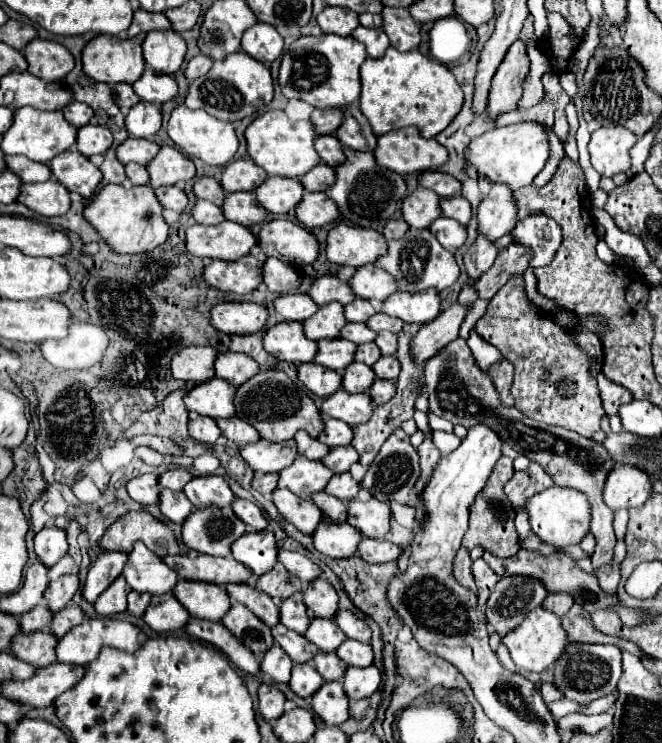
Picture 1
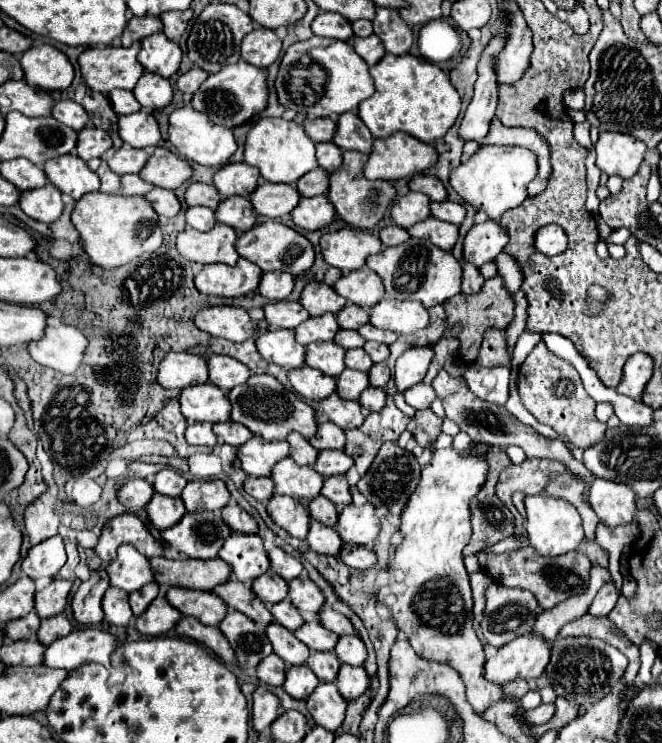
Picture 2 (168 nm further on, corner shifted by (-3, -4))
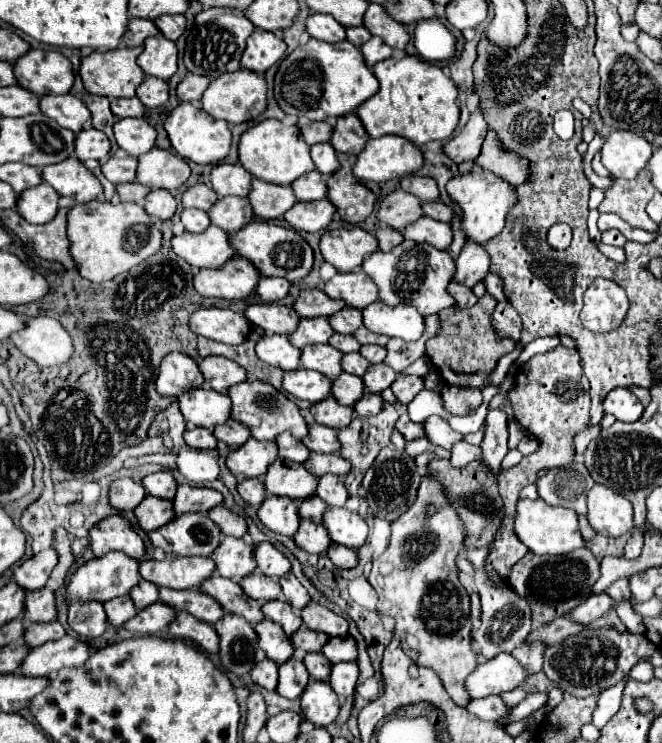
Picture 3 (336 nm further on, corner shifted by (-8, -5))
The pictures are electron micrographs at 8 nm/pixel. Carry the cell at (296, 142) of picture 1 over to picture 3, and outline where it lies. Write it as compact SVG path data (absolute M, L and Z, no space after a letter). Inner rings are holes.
M262 120L260 124L248 128L240 138L238 158L252 176L272 184L292 184L302 174L314 170L310 146L300 136L300 130L296 126L284 126L280 120Z

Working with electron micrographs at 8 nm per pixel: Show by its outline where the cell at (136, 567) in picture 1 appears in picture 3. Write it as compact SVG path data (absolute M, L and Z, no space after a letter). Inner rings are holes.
M108 552L102 558L94 558L86 564L82 564L70 578L68 582L68 600L72 602L74 598L88 602L88 600L112 600L116 596L126 596L130 590L138 584L140 572L138 572L138 562L132 560L130 556L124 556L124 552Z

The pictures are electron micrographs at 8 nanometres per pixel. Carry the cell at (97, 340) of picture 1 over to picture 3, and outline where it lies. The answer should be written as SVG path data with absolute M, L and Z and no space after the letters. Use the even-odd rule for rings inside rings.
M32 318L24 330L10 338L18 350L40 366L62 366L74 354L74 342L54 318Z

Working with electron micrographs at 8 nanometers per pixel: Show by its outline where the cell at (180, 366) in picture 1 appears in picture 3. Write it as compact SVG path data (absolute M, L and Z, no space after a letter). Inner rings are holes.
M182 352L168 354L156 378L156 390L162 396L180 396L190 388L200 388L204 384L204 374L200 372L194 358Z

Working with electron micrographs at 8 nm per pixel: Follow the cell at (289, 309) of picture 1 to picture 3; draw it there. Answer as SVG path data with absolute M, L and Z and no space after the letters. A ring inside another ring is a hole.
M252 304L244 316L248 316L254 326L274 334L292 334L300 322L296 310L282 304Z

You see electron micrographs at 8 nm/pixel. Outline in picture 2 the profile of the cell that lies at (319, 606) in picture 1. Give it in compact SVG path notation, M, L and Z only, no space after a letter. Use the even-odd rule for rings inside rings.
M299 575L297 579L289 581L289 599L299 611L311 613L319 613L319 607L325 603L323 593L307 575Z

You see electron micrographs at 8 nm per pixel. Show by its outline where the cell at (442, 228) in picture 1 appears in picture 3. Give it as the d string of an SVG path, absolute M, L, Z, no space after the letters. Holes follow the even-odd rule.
M422 216L420 220L416 220L414 224L406 226L406 230L402 232L404 238L408 240L416 240L416 242L428 242L438 250L448 250L452 244L452 226L446 222L436 222L428 216Z

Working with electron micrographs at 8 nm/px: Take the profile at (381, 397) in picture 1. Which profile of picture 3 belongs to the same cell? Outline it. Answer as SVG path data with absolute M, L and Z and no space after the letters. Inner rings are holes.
M364 392L364 396L354 404L354 410L360 418L368 418L374 416L382 410L382 396L380 394L372 394L372 392Z

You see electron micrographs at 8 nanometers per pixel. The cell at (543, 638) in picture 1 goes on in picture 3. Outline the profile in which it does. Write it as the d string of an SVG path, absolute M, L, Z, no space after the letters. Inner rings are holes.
M500 654L476 668L466 680L468 694L472 698L484 698L490 694L500 694L518 688L526 678L528 670L512 658L512 654Z

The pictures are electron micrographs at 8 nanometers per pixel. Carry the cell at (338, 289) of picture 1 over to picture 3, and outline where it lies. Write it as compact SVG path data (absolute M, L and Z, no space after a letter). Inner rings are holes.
M314 288L314 290L302 290L294 310L300 318L316 318L316 316L332 316L346 304L342 300L332 300L326 292Z

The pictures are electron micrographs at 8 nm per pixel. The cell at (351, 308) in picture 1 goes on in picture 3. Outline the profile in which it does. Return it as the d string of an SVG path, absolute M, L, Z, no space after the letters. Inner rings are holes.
M342 308L334 316L330 316L330 324L340 334L354 334L364 324L364 320L360 316L360 310L356 310L356 308Z

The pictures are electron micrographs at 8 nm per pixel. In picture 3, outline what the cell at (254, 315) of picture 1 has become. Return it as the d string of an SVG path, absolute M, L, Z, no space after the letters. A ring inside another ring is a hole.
M202 308L190 316L190 330L224 344L242 344L250 334L248 318L234 310Z

